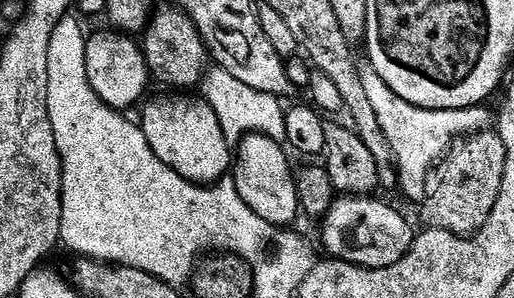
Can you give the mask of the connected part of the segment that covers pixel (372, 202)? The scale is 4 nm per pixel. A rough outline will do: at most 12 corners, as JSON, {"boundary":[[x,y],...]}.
{"boundary":[[338,197],[327,212],[327,256],[396,265],[415,228],[378,197]]}

